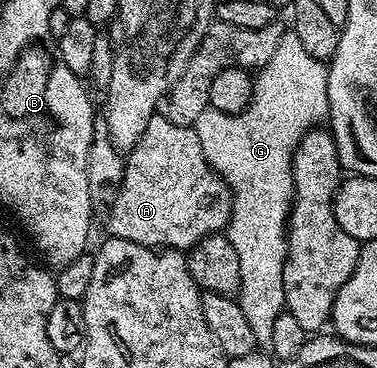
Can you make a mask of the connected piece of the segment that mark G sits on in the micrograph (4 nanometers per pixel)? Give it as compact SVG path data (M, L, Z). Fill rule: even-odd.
M292 29L286 30L271 61L267 61L267 65L256 72L253 100L247 105L247 109L238 115L228 115L208 106L203 113L199 113L195 124L199 145L203 145L203 157L207 157L207 161L229 186L229 193L233 196L227 234L239 257L241 288L237 290L235 298L261 345L271 343L275 319L285 311L283 265L289 244L289 213L293 210L293 151L308 131L326 122L329 114L328 76L328 66L307 53L307 48L301 44L299 37L295 37Z

